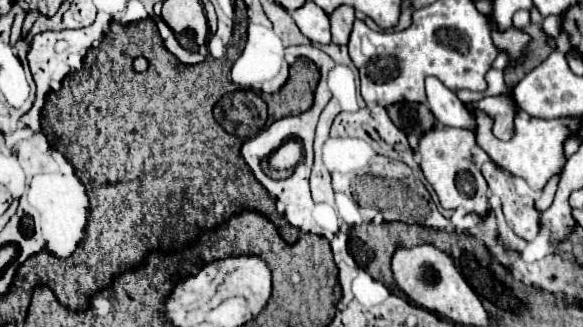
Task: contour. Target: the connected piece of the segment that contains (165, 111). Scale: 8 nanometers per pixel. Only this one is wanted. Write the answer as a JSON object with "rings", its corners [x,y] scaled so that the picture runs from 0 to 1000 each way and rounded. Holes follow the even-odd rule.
{"rings":[[[261,58],[223,70],[220,119],[230,125],[216,125],[209,150],[202,150],[196,125],[175,125],[175,138],[189,138],[189,211],[175,211],[175,248],[168,248],[161,297],[154,297],[161,174],[144,174],[141,211],[120,223],[106,248],[103,278],[79,291],[79,321],[69,346],[72,407],[86,425],[96,462],[110,468],[110,480],[123,498],[130,541],[154,602],[154,676],[148,682],[148,725],[141,731],[141,749],[134,749],[120,786],[99,792],[93,853],[65,841],[69,859],[93,890],[99,920],[123,951],[148,945],[161,890],[182,878],[192,847],[213,823],[240,810],[257,761],[309,761],[312,743],[336,725],[336,694],[374,694],[388,676],[388,664],[412,639],[456,657],[477,694],[477,713],[491,743],[504,743],[511,731],[511,700],[473,651],[467,602],[436,547],[429,511],[412,480],[408,425],[391,413],[381,388],[367,388],[367,272],[360,272],[360,260],[367,260],[367,180],[353,174],[350,193],[312,199],[281,144],[264,144],[278,138],[278,119]],[[240,162],[254,180],[254,211],[247,223],[226,217],[226,180]]]}

